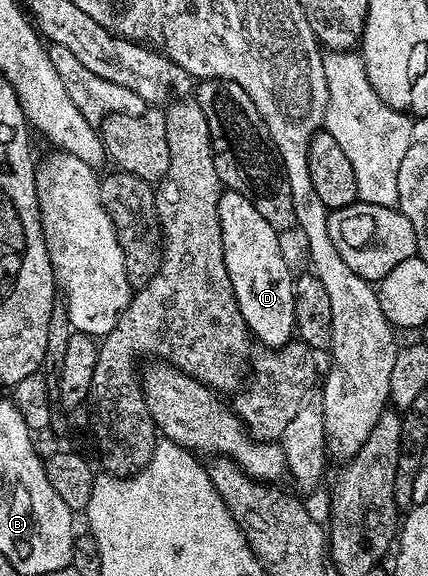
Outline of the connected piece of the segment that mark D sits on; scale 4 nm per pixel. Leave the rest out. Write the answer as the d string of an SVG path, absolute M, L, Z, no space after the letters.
M224 190L221 201L217 205L217 213L221 217L221 241L225 249L225 265L229 273L229 281L233 285L233 293L237 297L237 305L241 309L241 317L245 321L247 330L251 332L256 340L259 339L265 343L264 346L270 348L283 347L284 344L292 342L293 336L296 334L295 330L295 279L291 275L291 267L287 264L287 259L283 256L283 247L279 244L281 239L280 232L273 229L273 225L269 225L269 221L265 221L265 217L261 217L261 213L257 213L257 209L253 205L253 201L248 195L243 195L240 191Z

